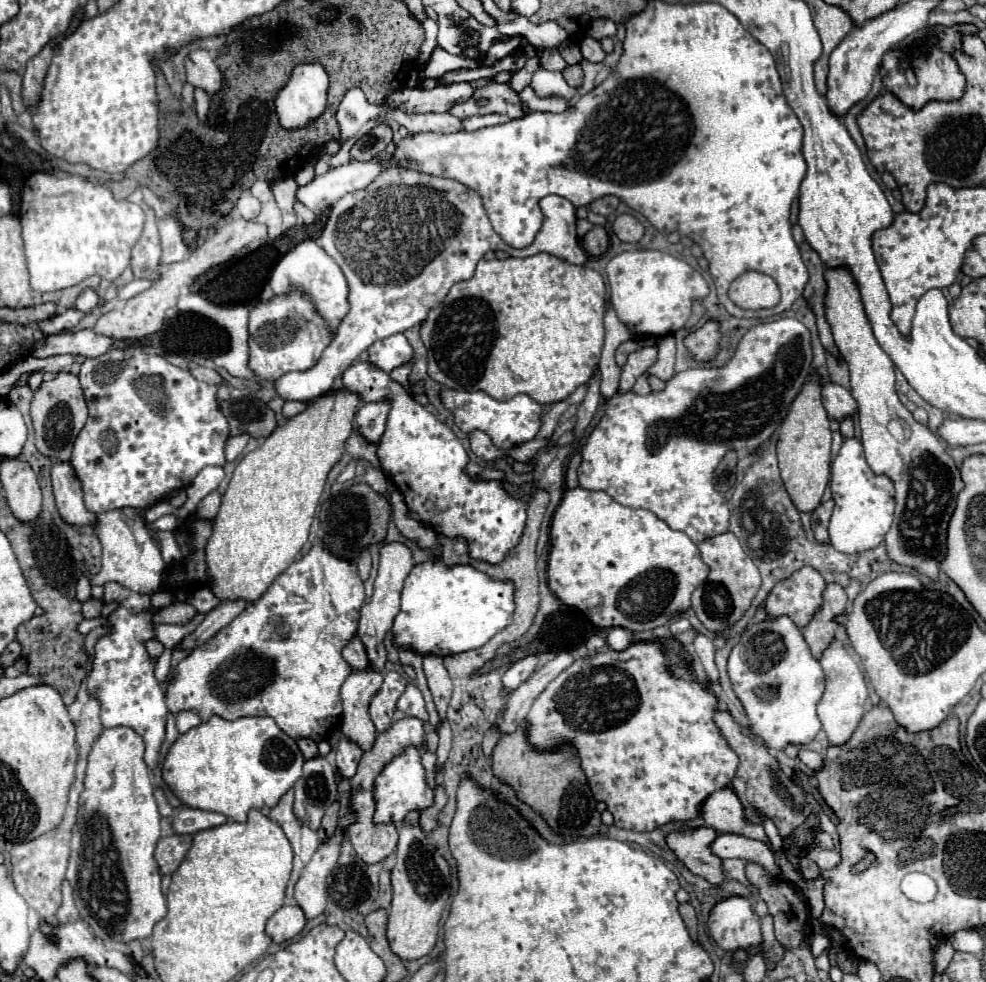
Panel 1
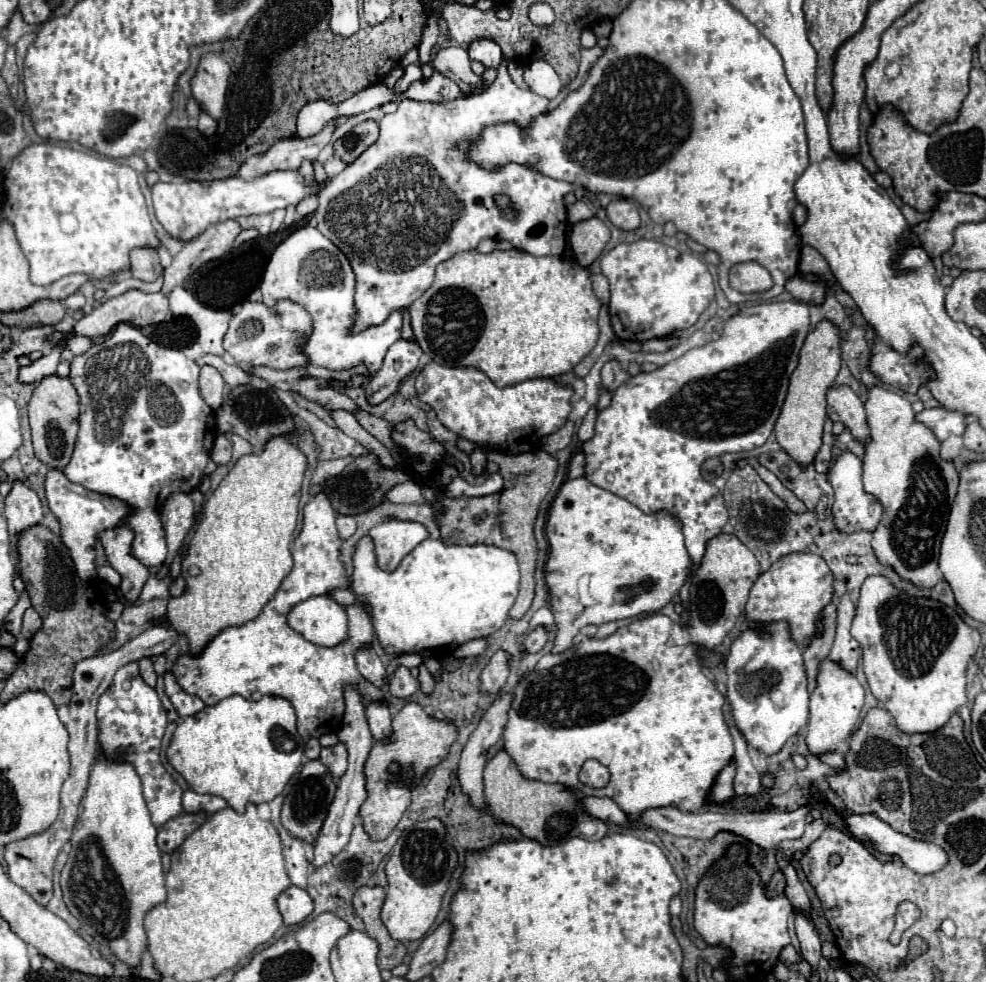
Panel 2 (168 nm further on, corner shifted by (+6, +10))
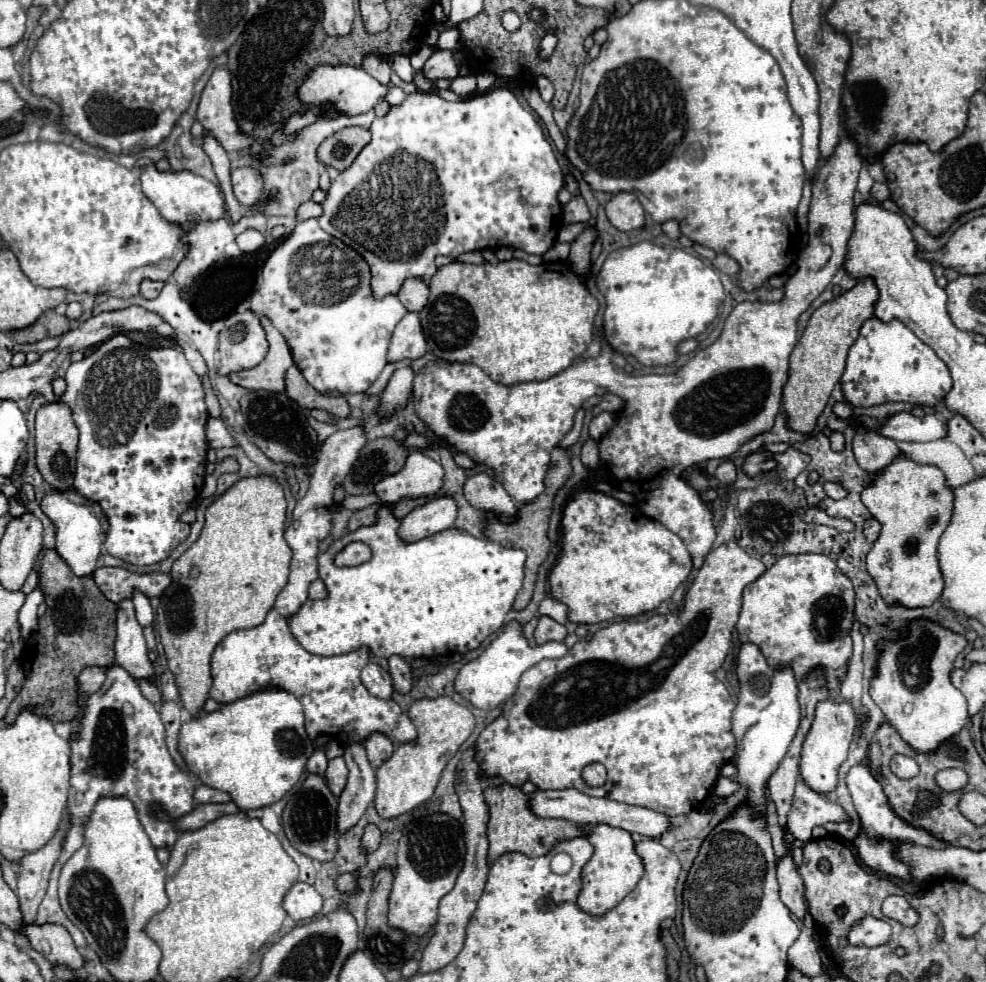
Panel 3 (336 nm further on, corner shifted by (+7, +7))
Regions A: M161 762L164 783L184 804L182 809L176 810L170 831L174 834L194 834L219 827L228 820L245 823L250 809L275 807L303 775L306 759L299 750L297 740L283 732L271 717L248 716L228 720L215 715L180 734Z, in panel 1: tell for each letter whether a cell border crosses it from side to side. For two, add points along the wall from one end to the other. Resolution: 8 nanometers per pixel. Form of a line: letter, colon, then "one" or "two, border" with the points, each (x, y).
A: two, border (184, 806), (221, 812), (228, 819)

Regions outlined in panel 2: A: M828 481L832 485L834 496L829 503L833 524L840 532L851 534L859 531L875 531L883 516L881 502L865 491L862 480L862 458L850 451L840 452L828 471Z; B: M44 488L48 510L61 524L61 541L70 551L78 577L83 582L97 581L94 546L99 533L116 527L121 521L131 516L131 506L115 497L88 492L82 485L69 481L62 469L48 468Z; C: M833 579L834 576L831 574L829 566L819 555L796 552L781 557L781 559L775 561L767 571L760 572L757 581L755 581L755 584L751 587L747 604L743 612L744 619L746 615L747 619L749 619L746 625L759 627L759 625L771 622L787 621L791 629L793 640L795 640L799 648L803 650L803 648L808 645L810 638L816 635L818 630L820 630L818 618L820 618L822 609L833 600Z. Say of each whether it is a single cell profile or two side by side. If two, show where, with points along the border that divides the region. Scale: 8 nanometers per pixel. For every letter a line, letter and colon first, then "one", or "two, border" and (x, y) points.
A: one
B: one
C: one

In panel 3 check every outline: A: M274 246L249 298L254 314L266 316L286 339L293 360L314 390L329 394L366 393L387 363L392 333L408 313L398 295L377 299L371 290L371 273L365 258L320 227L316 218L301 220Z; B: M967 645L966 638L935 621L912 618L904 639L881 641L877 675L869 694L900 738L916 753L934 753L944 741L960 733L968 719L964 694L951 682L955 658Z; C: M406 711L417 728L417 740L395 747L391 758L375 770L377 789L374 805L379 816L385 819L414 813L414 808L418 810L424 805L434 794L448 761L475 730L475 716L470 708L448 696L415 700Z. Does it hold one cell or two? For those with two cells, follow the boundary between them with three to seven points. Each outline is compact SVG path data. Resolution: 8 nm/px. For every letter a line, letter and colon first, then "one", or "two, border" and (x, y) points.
A: one
B: one
C: one

